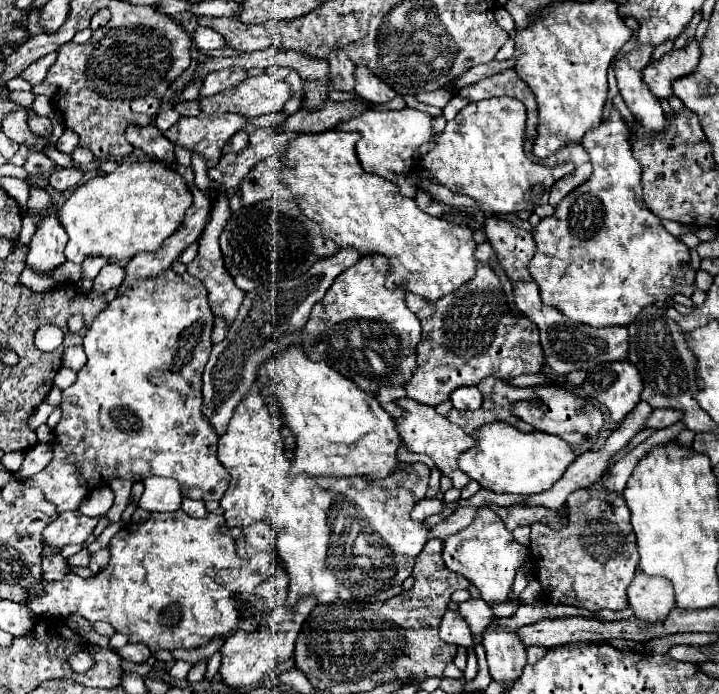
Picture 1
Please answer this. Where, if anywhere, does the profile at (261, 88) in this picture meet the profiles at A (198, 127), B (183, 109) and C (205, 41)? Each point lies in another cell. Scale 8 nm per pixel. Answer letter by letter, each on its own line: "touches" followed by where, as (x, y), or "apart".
A: touches (226, 112)
B: touches (200, 105)
C: apart

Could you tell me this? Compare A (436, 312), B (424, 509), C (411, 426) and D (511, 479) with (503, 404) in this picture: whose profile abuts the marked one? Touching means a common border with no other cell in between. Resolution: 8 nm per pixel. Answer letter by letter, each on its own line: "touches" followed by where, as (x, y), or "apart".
A: touches (493, 377)
B: apart
C: touches (458, 425)
D: touches (505, 423)

